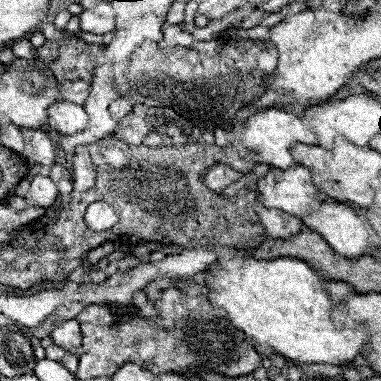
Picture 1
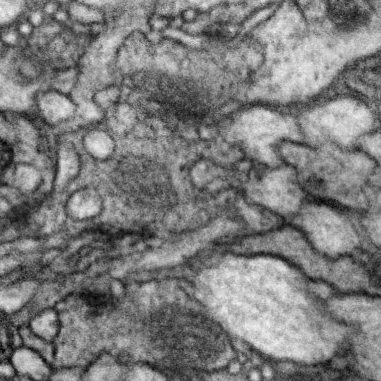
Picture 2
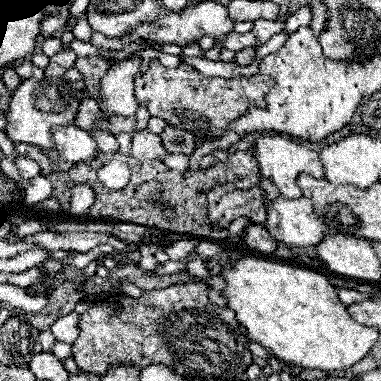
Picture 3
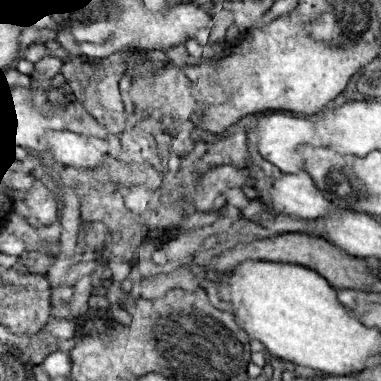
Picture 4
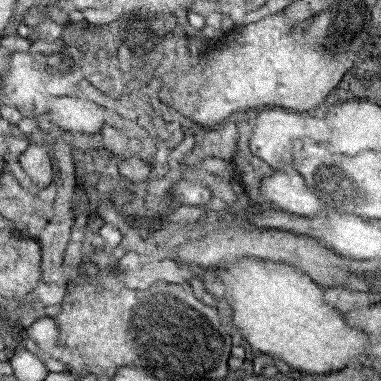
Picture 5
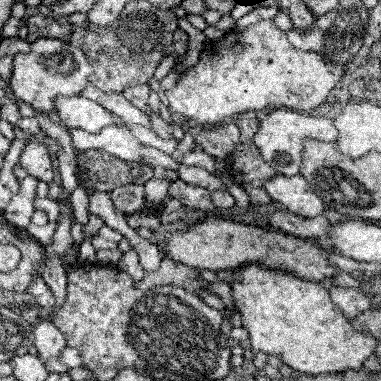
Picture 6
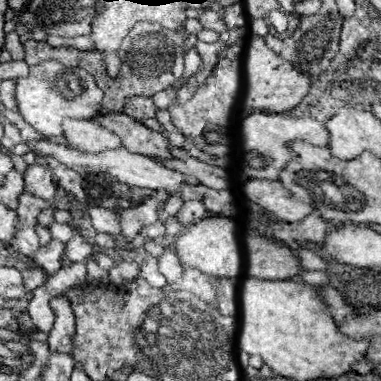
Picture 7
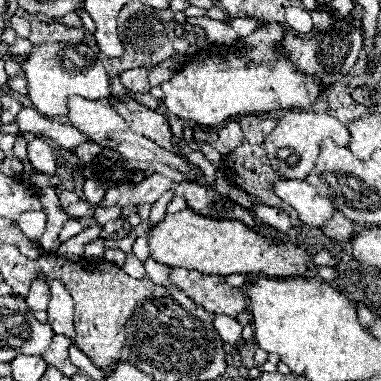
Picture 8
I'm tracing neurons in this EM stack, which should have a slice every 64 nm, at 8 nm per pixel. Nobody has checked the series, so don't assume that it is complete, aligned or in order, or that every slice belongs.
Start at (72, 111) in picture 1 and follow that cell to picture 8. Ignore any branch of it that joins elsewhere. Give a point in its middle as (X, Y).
(96, 118)

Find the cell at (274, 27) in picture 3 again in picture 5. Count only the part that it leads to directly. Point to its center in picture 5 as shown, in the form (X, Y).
(236, 8)

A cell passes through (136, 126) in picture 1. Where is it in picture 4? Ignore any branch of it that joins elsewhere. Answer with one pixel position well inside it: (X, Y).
(140, 146)

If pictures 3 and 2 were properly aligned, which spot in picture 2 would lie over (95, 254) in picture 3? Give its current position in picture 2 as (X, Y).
(75, 250)

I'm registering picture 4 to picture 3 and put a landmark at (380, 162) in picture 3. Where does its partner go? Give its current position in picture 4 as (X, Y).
(376, 127)

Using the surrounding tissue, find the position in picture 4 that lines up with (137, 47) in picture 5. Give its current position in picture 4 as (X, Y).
(138, 79)

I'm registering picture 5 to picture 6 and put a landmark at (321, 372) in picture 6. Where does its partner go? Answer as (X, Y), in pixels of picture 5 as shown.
(321, 372)

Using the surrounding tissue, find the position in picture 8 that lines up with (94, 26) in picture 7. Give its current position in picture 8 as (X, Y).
(91, 4)

